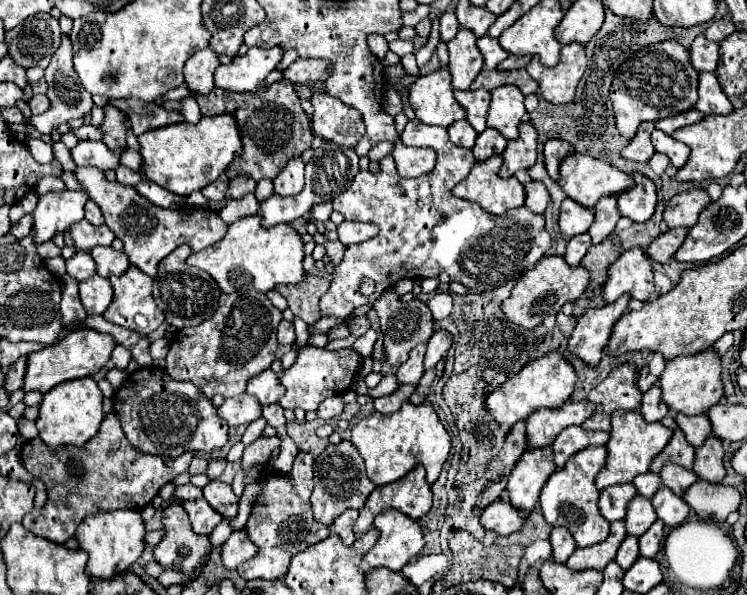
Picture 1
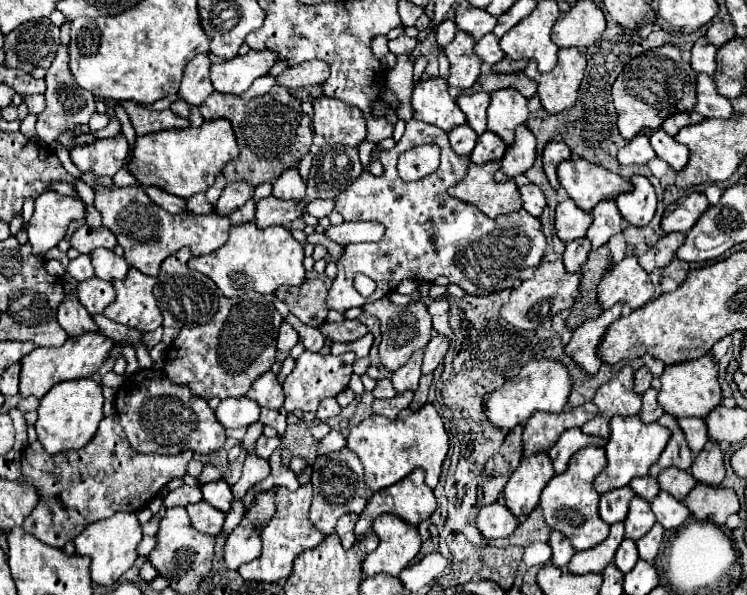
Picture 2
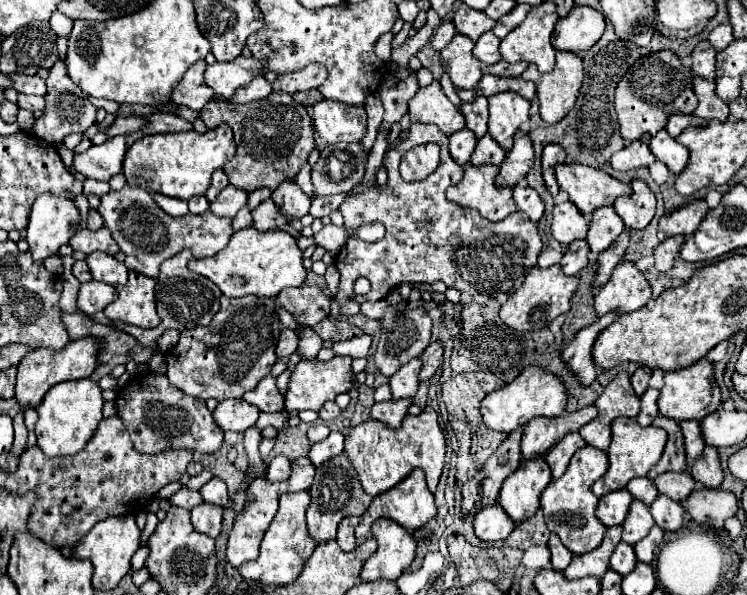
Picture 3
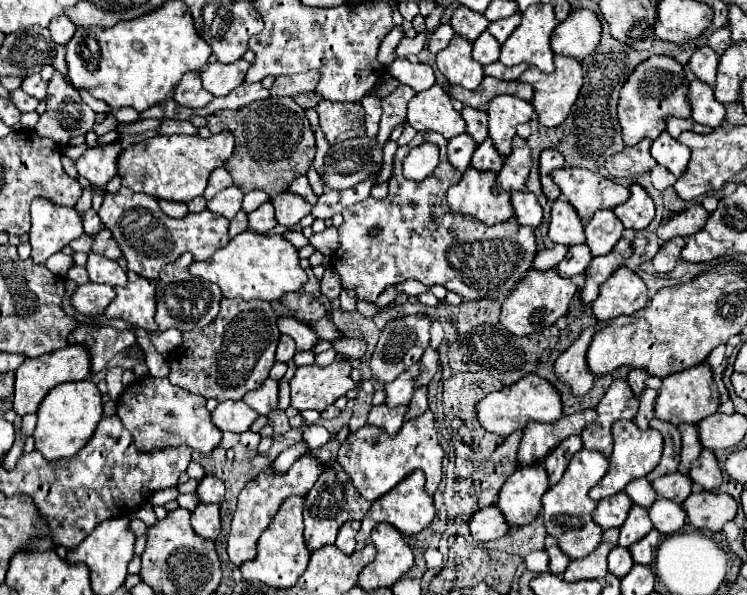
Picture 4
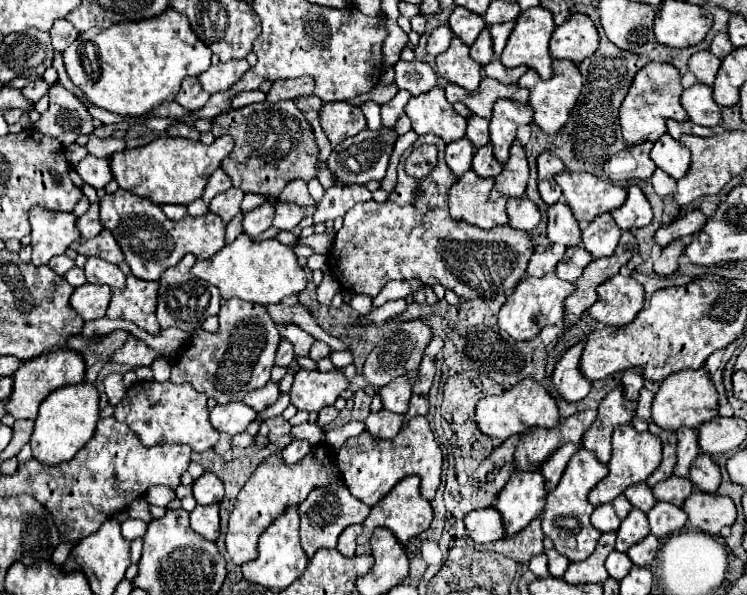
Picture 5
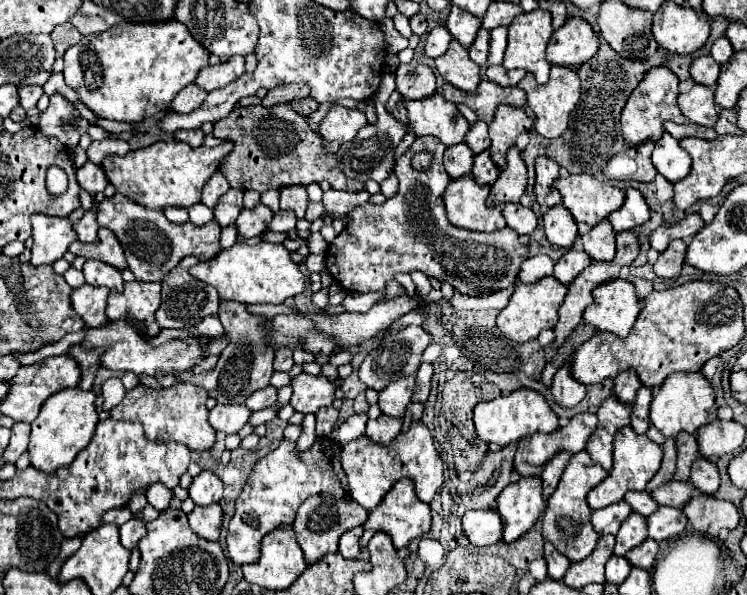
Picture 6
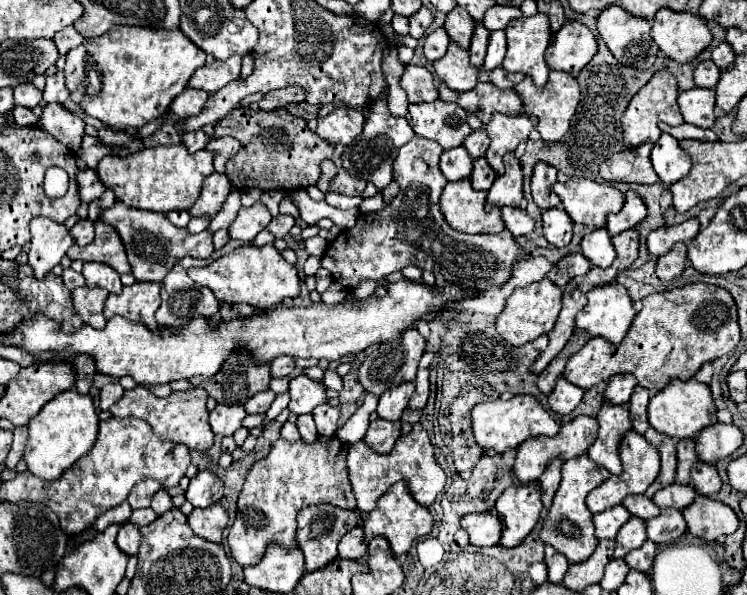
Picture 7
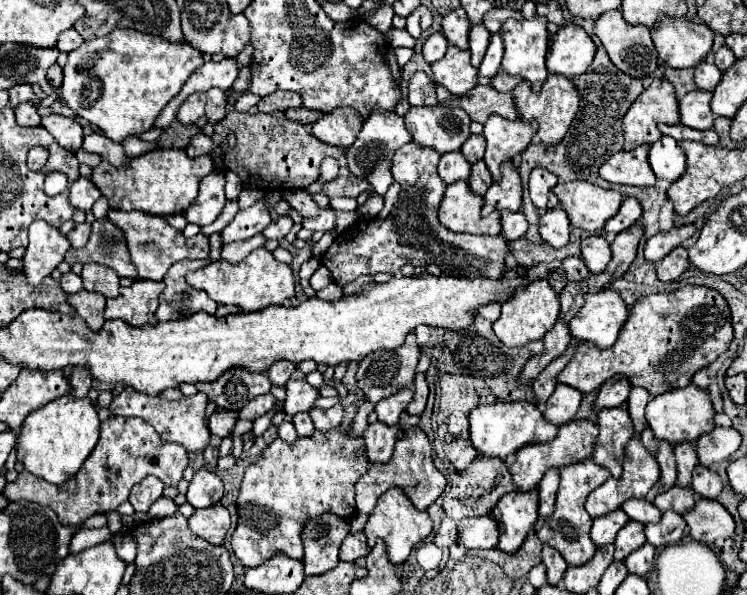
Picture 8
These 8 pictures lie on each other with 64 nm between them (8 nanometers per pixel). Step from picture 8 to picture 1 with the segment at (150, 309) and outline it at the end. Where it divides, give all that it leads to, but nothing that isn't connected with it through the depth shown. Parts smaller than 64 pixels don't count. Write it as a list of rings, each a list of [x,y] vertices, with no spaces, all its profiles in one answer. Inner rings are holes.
[[[130,266],[124,274],[120,276],[108,276],[112,288],[114,288],[114,298],[108,310],[104,312],[104,318],[112,324],[118,324],[122,328],[130,328],[142,336],[148,336],[154,332],[162,322],[164,322],[164,312],[156,306],[152,298],[152,278],[144,272],[140,272],[136,266]]]

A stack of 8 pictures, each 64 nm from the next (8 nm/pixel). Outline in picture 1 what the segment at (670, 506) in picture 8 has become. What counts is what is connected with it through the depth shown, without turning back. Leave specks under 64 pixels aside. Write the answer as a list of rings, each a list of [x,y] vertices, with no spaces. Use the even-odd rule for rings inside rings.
[[[666,464],[660,472],[660,478],[662,478],[662,484],[668,486],[678,496],[682,496],[698,480],[698,476],[692,470],[686,470],[678,464]]]

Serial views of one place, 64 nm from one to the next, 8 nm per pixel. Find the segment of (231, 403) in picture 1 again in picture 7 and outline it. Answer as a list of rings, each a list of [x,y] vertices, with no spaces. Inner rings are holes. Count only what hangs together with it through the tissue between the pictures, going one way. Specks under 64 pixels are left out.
[[[218,404],[212,412],[210,412],[210,426],[214,434],[222,434],[222,436],[232,436],[240,426],[242,420],[246,418],[246,410],[244,406],[226,406],[226,404]]]

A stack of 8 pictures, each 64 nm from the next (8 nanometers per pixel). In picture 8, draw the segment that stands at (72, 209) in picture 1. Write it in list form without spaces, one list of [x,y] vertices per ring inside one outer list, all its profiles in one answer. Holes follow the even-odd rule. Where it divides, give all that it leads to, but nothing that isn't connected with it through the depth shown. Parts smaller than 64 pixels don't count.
[[[36,220],[30,224],[30,242],[24,254],[24,272],[30,284],[40,284],[70,250],[68,238],[48,224],[46,220]]]

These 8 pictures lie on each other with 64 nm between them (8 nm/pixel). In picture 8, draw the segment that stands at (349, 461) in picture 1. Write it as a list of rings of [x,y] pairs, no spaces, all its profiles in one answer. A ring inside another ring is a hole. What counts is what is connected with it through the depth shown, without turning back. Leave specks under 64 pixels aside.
[[[324,512],[308,520],[302,530],[306,576],[332,570],[338,564],[338,548],[348,534],[350,518],[340,518],[332,512]]]

